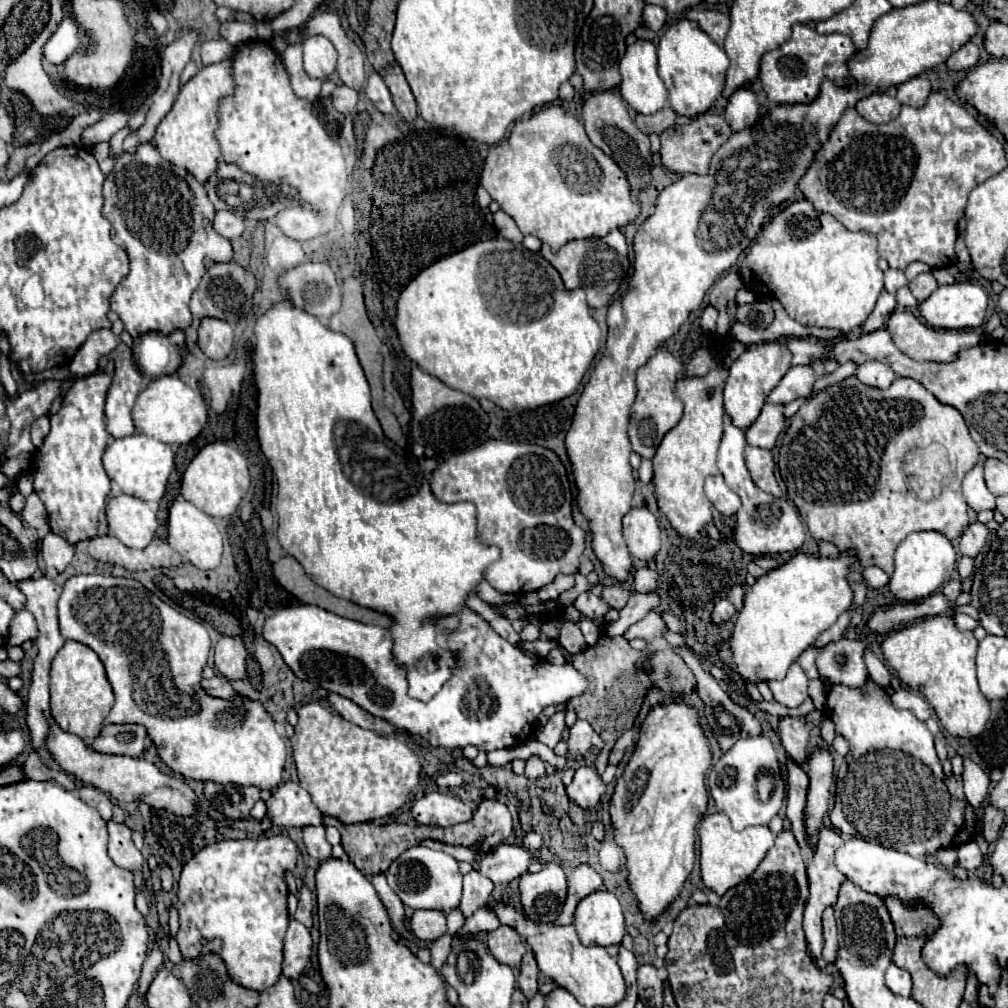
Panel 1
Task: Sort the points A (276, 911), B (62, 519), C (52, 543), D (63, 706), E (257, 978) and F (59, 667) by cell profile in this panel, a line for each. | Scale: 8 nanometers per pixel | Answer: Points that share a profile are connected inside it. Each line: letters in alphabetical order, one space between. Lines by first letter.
A E
B
C
D F

